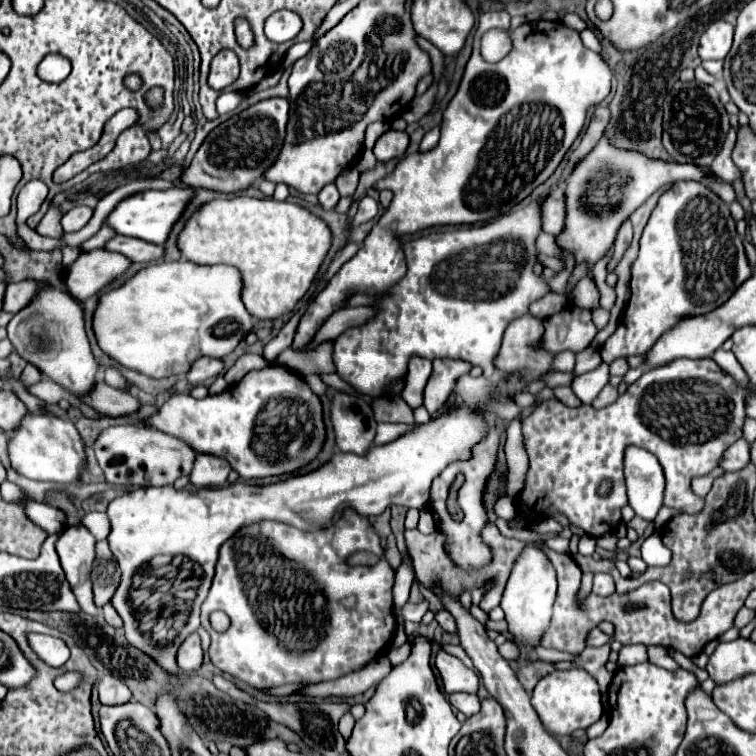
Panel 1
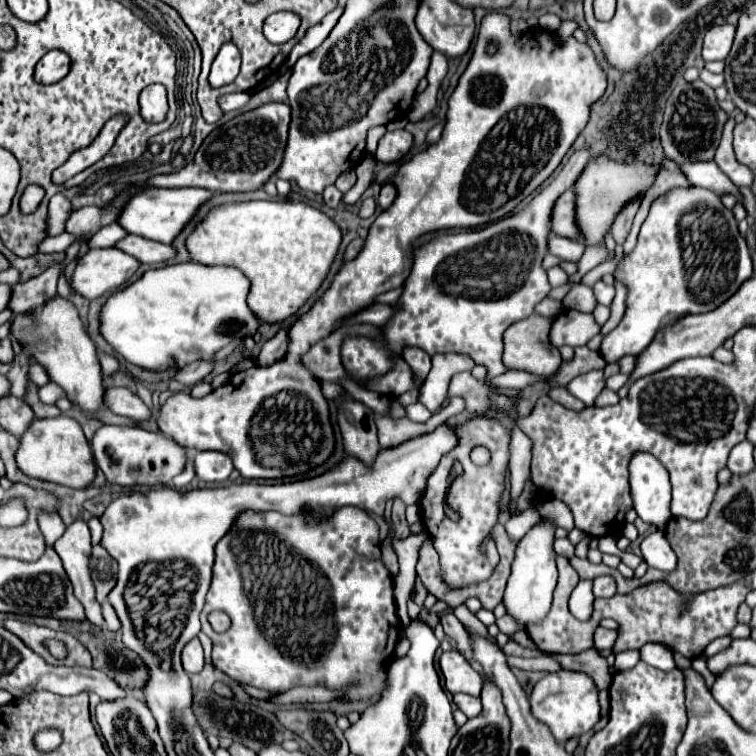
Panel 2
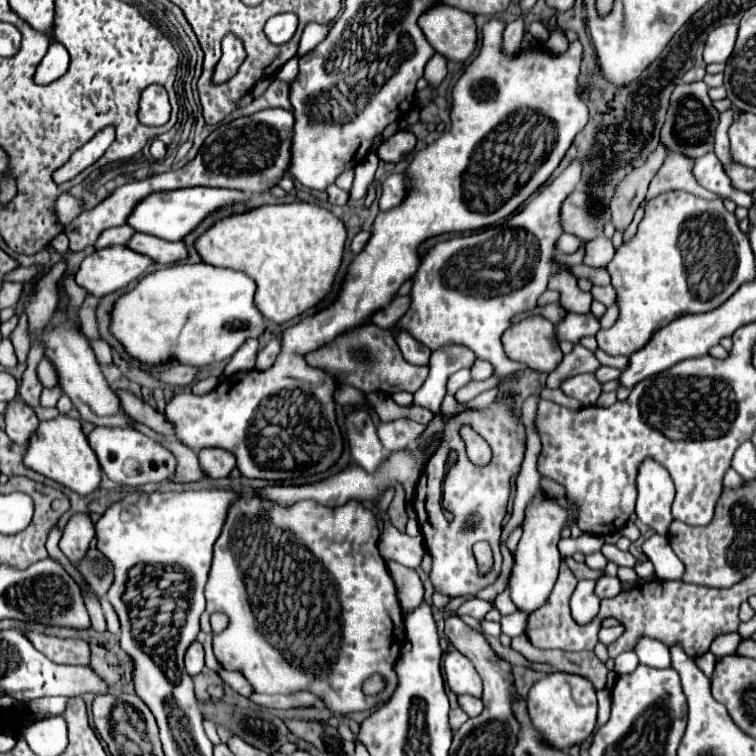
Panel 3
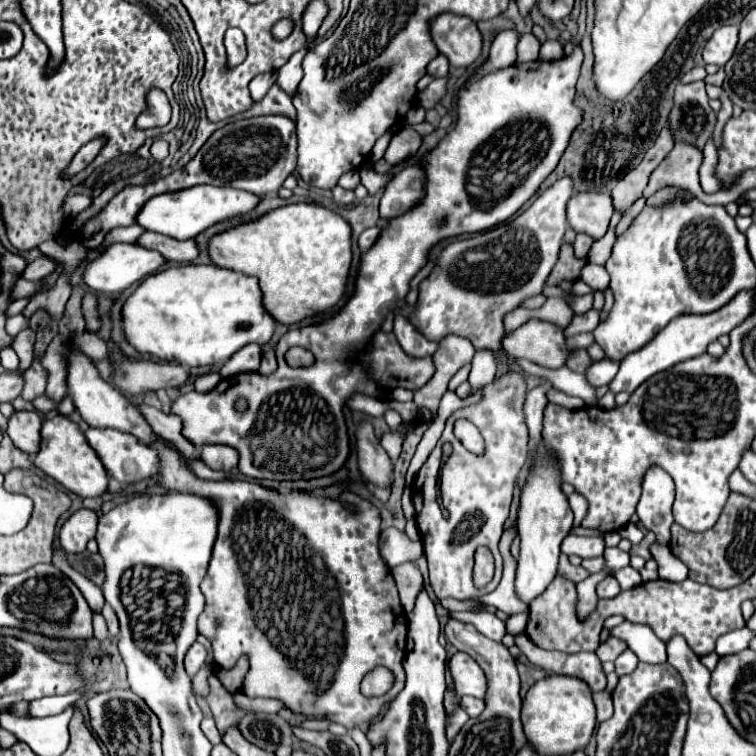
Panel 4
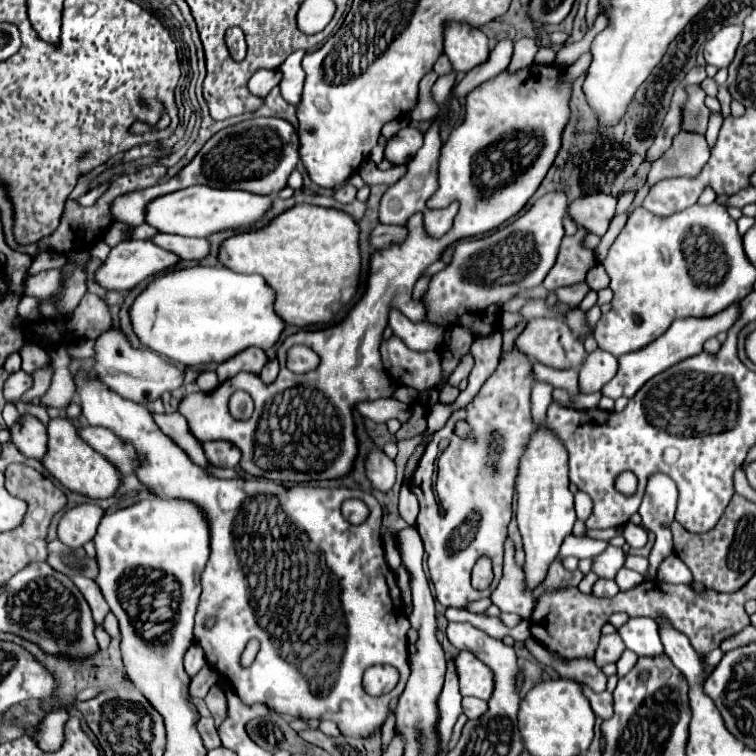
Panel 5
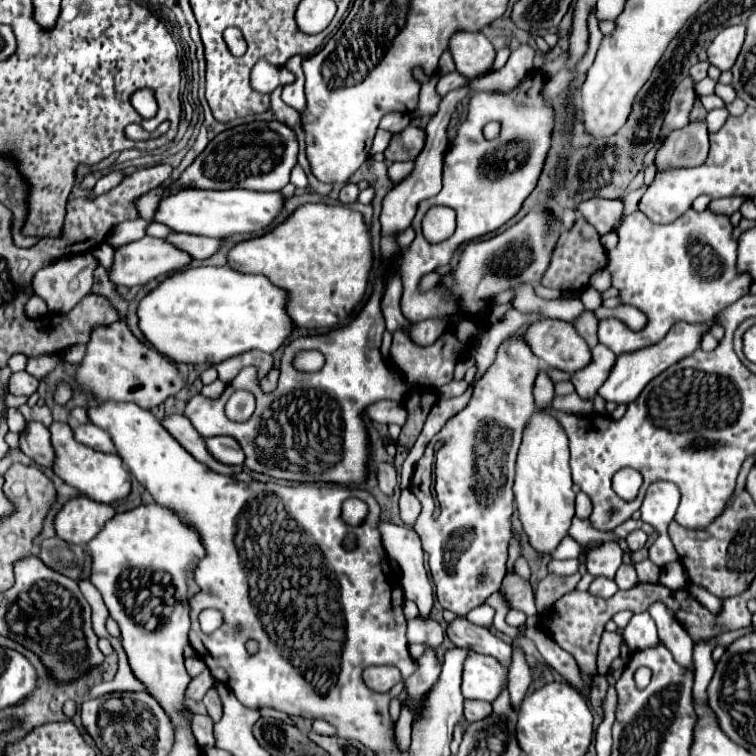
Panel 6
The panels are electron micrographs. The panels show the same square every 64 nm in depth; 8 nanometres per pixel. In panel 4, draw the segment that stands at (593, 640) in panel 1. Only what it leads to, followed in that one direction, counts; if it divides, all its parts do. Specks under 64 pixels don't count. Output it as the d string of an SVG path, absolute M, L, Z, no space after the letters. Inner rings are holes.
M622 622L620 626L612 628L612 636L624 640L628 648L642 660L650 664L660 664L666 660L666 650L664 642L652 632L652 628L644 624L632 624L632 622Z

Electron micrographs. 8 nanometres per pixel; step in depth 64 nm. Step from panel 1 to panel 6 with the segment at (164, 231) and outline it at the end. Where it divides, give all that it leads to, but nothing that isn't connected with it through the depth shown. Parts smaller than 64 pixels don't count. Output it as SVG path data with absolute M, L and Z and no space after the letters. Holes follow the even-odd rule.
M242 188L232 190L180 190L160 202L160 208L154 216L154 222L162 222L170 226L174 232L186 234L200 234L200 236L234 236L234 234L254 234L264 230L274 222L274 218L284 208L284 194L282 192L248 192Z

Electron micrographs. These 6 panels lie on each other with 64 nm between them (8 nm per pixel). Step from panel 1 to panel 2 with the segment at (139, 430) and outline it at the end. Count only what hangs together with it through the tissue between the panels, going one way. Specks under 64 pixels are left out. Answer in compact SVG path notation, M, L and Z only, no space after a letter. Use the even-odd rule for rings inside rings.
M104 424L96 430L92 438L92 454L98 468L106 474L110 484L118 486L156 486L170 484L176 474L184 470L186 450L168 440L160 432L148 432L144 428L128 428L128 426L112 426Z

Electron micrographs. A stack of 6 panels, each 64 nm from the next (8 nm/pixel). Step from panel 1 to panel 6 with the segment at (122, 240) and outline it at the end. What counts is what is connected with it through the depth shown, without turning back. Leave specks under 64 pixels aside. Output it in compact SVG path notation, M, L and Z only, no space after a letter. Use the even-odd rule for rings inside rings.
M170 234L166 240L170 244L174 244L176 248L182 248L184 252L188 252L196 260L204 260L204 258L214 256L220 250L220 246L222 246L220 238L190 236L190 234Z

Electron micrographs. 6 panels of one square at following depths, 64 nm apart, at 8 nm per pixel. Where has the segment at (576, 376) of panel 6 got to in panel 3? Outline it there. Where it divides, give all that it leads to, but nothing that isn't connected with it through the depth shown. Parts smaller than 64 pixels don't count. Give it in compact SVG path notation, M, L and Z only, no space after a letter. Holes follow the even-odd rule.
M600 366L596 372L594 372L596 380L598 382L610 382L610 380L616 380L620 376L620 370L618 368L612 368L612 366Z

